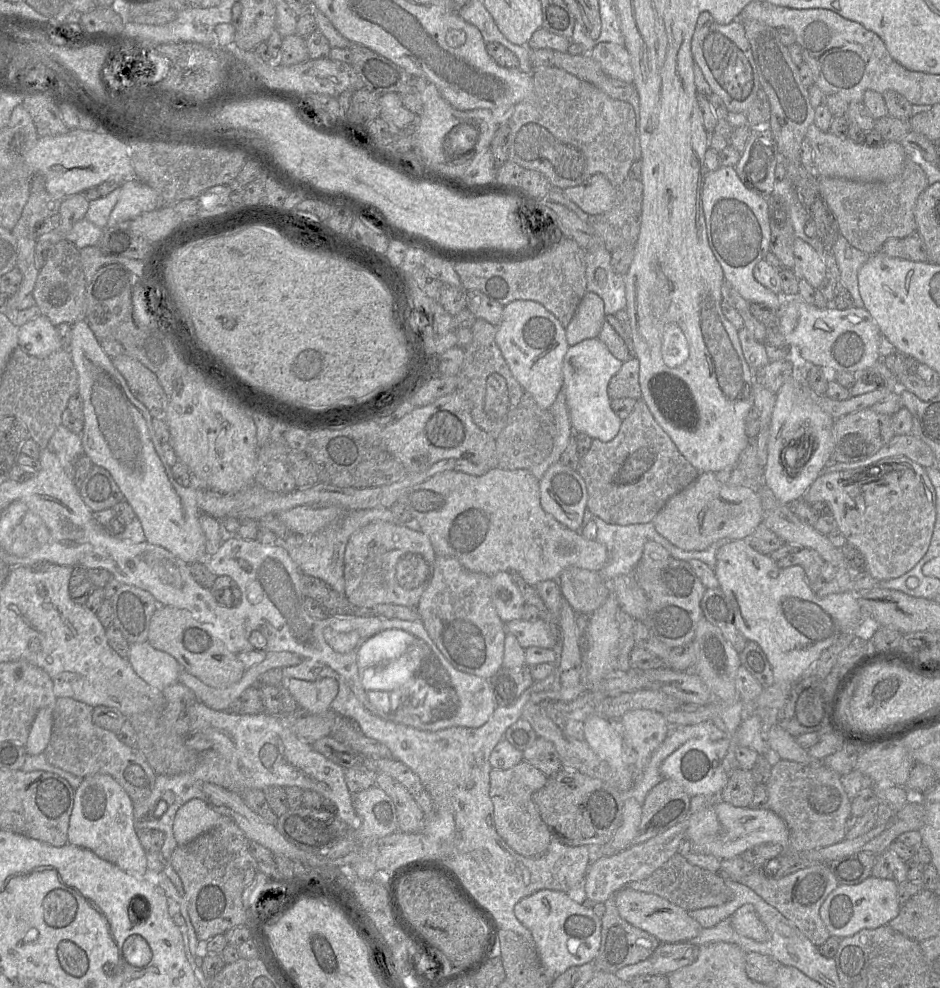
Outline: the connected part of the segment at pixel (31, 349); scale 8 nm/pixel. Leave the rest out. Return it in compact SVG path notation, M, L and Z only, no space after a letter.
M39 315L19 327L18 347L38 358L63 348L56 327L45 315Z

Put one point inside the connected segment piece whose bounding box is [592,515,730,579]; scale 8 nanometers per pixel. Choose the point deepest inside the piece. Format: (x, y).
(624, 543)

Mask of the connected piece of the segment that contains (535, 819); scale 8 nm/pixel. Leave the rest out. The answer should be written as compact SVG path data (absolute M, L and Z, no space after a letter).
M526 761L510 769L492 769L490 772L490 797L497 830L506 845L525 857L540 857L552 840L552 834L532 800L532 795L544 787L547 780L547 776Z

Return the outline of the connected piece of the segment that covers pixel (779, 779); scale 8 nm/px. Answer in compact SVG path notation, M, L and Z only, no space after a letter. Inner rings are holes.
M781 759L772 766L766 789L768 809L783 819L789 831L785 853L813 851L845 839L847 820L851 816L851 800L836 772L823 764L803 765Z

